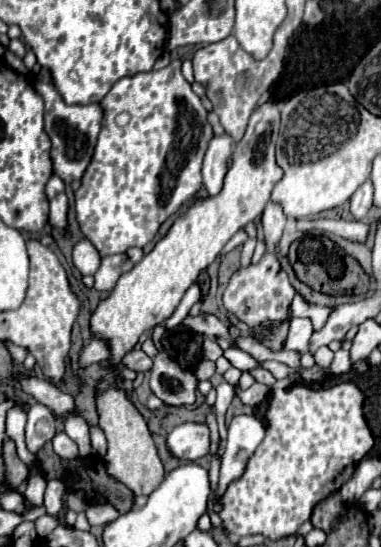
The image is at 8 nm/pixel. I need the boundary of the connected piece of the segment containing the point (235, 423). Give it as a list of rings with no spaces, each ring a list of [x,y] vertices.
[[[239,415],[231,421],[229,425],[229,435],[227,435],[227,445],[223,453],[223,463],[221,463],[221,477],[219,485],[215,491],[213,499],[213,511],[219,513],[221,509],[221,497],[231,481],[237,481],[243,475],[243,469],[247,467],[247,461],[251,453],[259,447],[259,443],[265,437],[265,427],[263,423],[253,417],[253,415]]]

